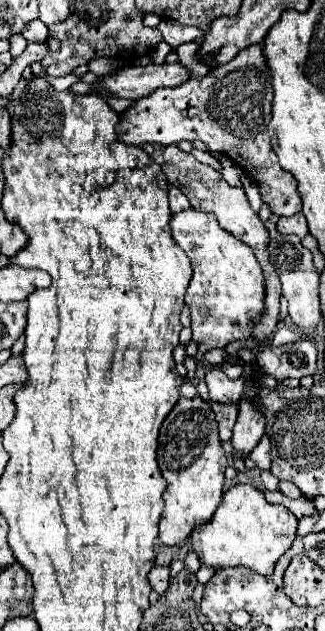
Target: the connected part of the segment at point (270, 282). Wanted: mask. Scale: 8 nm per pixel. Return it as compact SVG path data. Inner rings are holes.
M143 145L143 151L161 165L163 173L167 175L169 183L179 187L181 193L189 199L189 203L193 205L193 209L203 211L203 213L213 213L219 221L219 225L229 231L233 237L241 239L245 245L249 245L263 269L265 275L265 289L267 289L267 297L265 297L265 313L261 315L257 327L253 327L253 337L255 339L267 339L269 335L273 335L273 331L277 329L279 323L279 297L281 297L281 283L279 283L279 275L275 271L275 267L269 261L269 233L263 225L263 221L257 217L257 213L251 209L247 195L241 187L231 187L223 175L211 167L205 165L201 161L197 161L191 153L181 151L177 145Z

